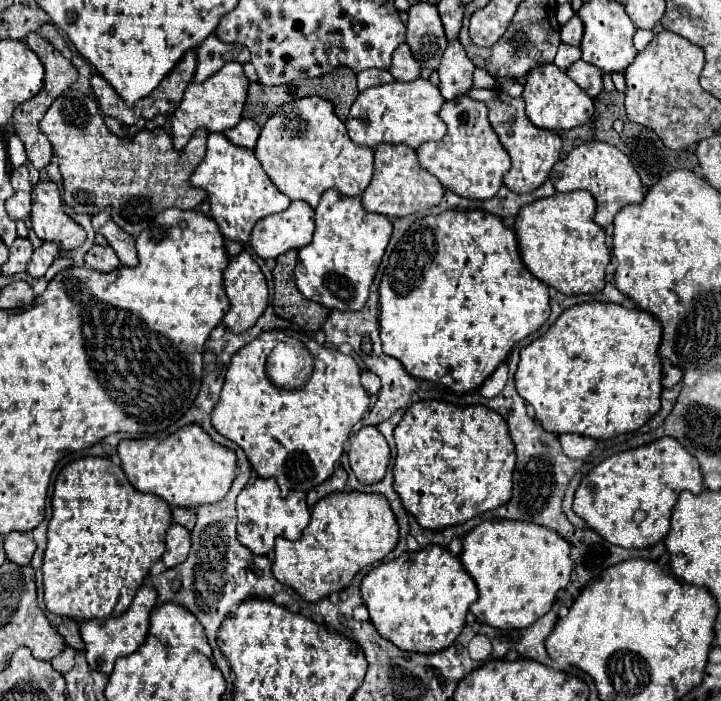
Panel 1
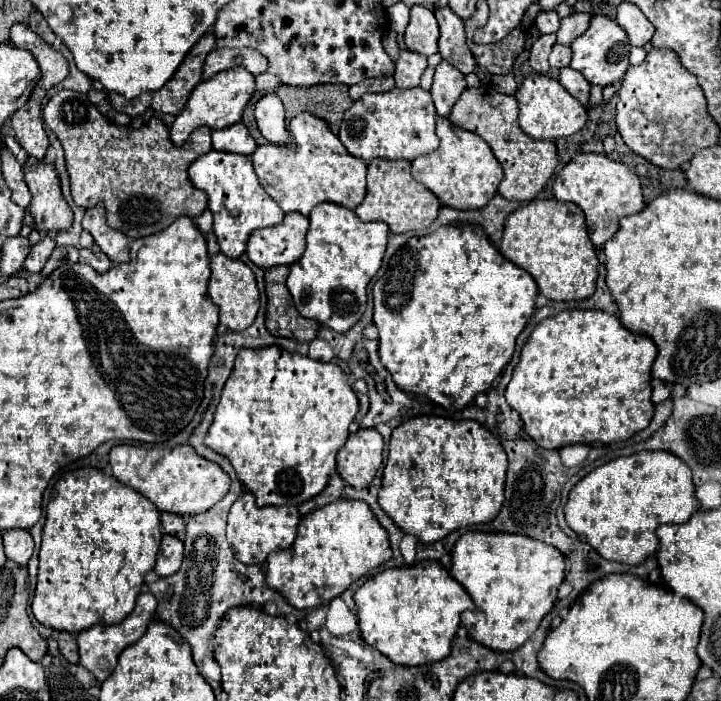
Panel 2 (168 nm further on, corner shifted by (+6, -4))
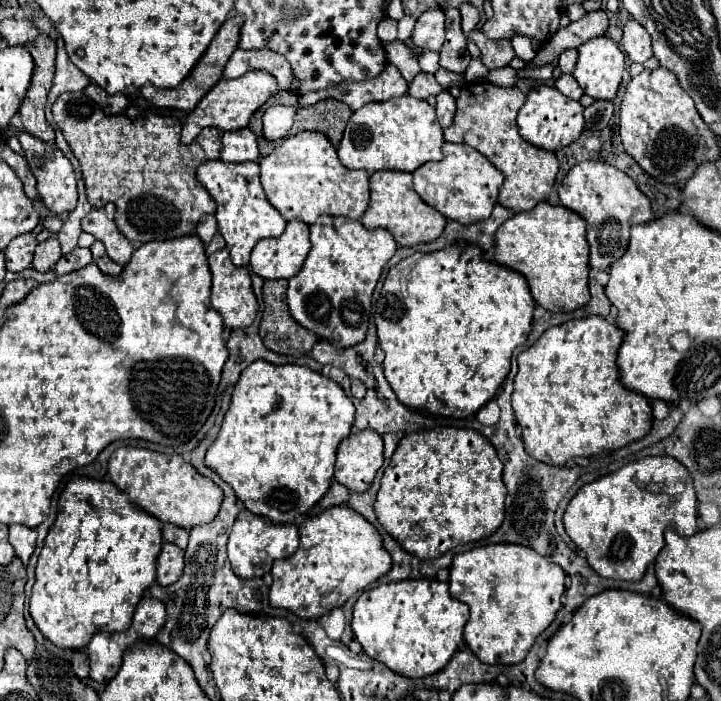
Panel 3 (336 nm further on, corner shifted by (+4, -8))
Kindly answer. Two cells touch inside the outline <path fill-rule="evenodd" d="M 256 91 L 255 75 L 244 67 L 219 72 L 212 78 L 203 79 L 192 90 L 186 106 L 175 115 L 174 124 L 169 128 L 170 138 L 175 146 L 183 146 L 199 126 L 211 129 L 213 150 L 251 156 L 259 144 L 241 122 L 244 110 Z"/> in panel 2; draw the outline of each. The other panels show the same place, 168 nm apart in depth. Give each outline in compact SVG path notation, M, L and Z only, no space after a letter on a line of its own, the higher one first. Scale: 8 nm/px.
M244 67L219 72L212 78L203 79L192 90L186 106L175 115L174 124L169 128L170 138L175 146L183 146L199 126L208 126L211 131L228 128L241 122L244 110L256 91L255 75Z
M243 122L211 131L211 140L213 150L246 156L251 156L259 146Z

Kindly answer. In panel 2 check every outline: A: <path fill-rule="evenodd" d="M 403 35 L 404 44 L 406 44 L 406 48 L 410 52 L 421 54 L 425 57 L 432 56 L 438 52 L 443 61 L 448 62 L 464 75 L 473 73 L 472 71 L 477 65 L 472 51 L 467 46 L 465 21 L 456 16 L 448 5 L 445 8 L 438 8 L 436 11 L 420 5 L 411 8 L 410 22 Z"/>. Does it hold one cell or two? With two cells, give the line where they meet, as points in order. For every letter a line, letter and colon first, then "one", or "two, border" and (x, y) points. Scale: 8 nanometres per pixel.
A: two, border (434, 11), (433, 13), (438, 24), (438, 51)

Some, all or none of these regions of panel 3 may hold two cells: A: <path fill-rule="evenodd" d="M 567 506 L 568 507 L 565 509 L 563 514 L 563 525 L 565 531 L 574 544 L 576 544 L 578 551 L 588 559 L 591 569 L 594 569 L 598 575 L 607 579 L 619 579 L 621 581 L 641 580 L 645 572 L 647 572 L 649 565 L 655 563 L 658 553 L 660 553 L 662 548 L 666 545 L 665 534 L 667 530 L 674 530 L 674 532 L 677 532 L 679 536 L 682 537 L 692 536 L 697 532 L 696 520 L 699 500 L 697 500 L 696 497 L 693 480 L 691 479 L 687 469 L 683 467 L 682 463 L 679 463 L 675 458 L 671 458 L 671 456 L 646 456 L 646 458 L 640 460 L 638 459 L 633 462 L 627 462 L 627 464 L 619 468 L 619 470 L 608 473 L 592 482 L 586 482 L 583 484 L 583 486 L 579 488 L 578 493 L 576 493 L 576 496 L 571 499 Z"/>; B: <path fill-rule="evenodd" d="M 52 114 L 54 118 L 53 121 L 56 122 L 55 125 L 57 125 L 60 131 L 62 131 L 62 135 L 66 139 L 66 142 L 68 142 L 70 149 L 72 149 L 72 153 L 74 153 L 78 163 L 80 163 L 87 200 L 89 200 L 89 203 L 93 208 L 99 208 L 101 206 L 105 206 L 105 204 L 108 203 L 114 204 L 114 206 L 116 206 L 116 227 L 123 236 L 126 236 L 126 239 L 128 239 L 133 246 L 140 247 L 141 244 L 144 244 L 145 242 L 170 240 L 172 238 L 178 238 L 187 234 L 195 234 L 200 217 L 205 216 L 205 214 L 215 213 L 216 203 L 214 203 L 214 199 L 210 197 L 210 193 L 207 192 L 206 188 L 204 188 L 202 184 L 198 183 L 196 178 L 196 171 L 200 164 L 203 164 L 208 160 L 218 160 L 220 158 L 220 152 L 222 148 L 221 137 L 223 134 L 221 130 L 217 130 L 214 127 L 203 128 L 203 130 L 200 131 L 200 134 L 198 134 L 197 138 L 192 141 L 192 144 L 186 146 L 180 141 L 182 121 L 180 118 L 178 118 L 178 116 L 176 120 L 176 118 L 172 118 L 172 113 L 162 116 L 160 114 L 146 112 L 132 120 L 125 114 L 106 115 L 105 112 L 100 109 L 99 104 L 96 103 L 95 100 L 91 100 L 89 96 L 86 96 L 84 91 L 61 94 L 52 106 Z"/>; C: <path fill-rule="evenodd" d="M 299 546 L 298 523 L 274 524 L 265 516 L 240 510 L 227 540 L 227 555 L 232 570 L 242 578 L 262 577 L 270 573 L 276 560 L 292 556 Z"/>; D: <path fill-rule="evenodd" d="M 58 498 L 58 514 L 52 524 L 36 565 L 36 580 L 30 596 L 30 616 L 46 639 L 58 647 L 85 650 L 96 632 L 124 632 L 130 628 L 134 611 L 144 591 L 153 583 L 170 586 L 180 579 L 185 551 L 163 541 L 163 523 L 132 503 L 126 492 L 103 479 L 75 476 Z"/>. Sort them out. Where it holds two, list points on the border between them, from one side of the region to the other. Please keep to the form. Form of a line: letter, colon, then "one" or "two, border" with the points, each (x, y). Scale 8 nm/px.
A: one
B: one
C: one
D: two, border (163, 541), (156, 558), (156, 581)

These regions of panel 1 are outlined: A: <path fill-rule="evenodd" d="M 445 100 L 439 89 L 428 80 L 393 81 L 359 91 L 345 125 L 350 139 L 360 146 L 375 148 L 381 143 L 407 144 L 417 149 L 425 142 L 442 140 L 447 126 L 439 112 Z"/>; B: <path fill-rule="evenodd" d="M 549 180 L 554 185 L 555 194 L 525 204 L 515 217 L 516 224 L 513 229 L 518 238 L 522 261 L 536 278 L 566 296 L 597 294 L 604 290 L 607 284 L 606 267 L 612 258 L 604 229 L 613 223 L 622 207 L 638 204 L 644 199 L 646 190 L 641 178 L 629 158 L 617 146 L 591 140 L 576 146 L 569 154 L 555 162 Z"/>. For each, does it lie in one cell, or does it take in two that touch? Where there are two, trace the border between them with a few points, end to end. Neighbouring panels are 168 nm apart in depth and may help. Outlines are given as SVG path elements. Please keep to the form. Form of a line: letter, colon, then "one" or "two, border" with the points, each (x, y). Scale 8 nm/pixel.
A: one
B: two, border (556, 192), (586, 190), (595, 201), (593, 219), (604, 227)

